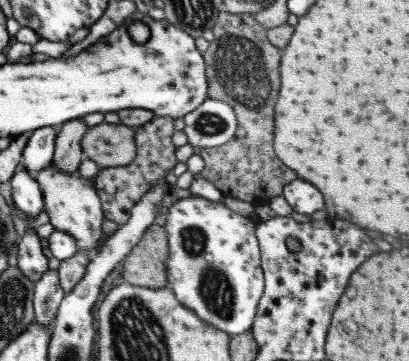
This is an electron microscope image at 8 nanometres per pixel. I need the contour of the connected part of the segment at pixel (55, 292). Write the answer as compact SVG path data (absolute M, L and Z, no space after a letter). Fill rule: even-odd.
M51 269L46 270L35 282L33 296L35 323L51 326L64 295L65 292L59 283L59 274Z

